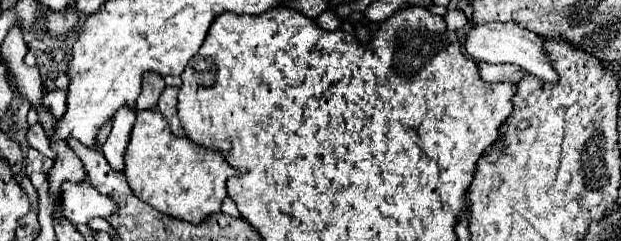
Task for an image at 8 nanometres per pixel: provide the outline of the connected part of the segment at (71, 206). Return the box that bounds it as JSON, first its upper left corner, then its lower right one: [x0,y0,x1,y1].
[60,182,118,224]

